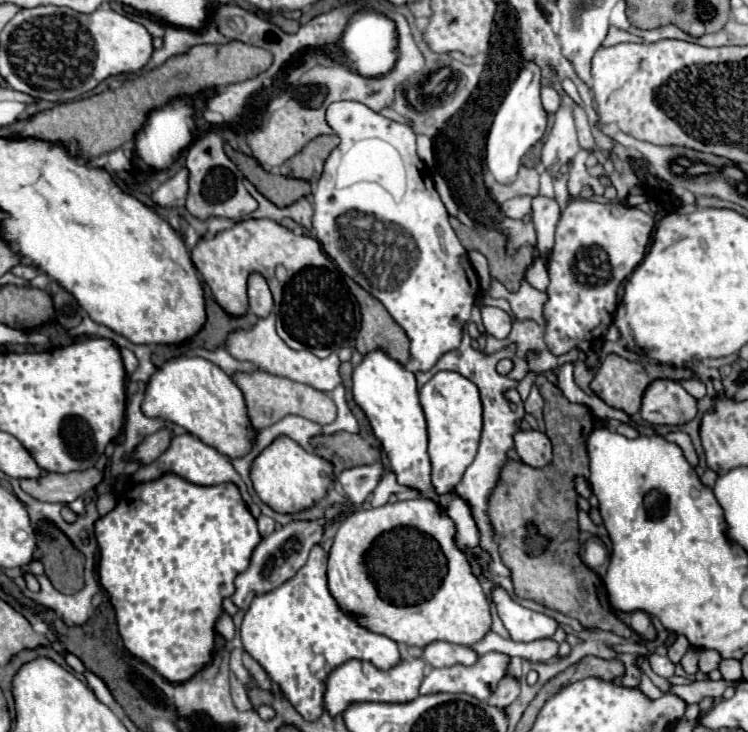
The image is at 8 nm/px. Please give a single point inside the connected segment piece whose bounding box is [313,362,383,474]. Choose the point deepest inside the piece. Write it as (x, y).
(343, 451)

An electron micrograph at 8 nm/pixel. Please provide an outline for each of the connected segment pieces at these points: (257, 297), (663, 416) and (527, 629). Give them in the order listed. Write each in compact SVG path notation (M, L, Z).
M253 274L249 278L249 288L247 288L247 296L249 296L249 310L253 314L257 314L259 318L265 318L271 310L273 310L273 298L271 298L271 290L265 282L263 276Z
M655 380L643 396L641 418L649 424L687 424L697 416L697 400L671 380Z
M499 584L493 586L491 600L511 640L515 642L533 642L539 638L549 638L557 630L557 622L553 618L519 606Z

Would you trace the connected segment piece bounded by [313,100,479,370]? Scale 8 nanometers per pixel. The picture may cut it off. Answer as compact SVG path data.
M355 100L329 104L327 124L339 136L339 146L325 160L325 170L313 190L313 236L349 278L383 302L409 336L411 358L421 370L429 370L445 352L459 348L463 328L479 294L479 276L449 224L449 214L425 164L415 152L413 128L389 120Z

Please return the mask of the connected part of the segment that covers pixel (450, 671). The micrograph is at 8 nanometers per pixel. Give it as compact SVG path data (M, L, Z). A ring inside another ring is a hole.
M489 652L479 658L475 666L449 666L433 668L421 684L421 694L433 692L467 692L479 700L487 700L497 682L507 672L509 656Z

